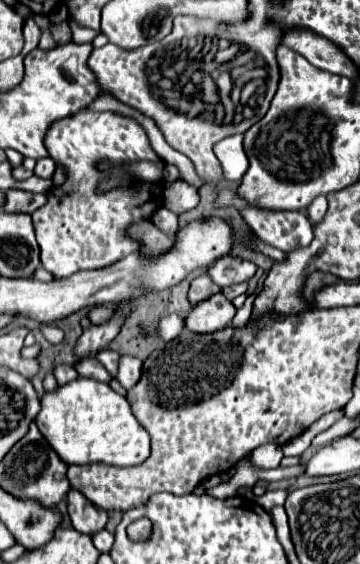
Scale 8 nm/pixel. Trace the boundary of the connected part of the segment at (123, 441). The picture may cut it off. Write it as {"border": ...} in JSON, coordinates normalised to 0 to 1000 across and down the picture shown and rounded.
{"border":[[[214,668],[181,683],[164,683],[153,693],[131,693],[114,704],[114,729],[97,739],[97,750],[114,771],[136,782],[136,789],[158,800],[158,807],[186,824],[297,821],[297,824],[325,824],[325,828],[358,828],[358,824],[397,821],[414,810],[414,782],[419,782],[414,768],[369,739],[353,707],[325,700],[297,679]]]}

